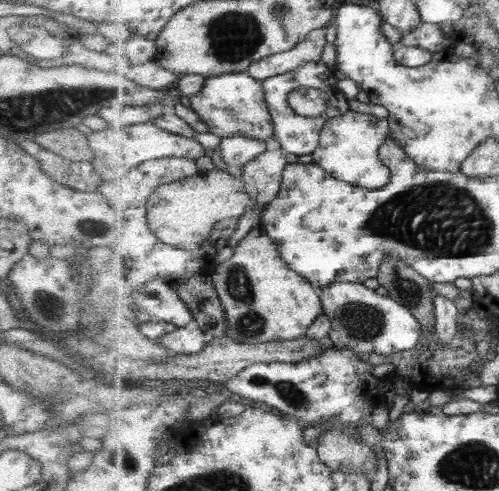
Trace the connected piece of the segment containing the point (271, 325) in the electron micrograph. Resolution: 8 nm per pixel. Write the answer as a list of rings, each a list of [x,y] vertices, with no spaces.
[[[260,225],[254,226],[233,251],[229,259],[210,269],[227,312],[225,336],[246,344],[295,340],[305,336],[307,329],[323,313],[321,288],[283,261],[279,245],[275,245]]]

